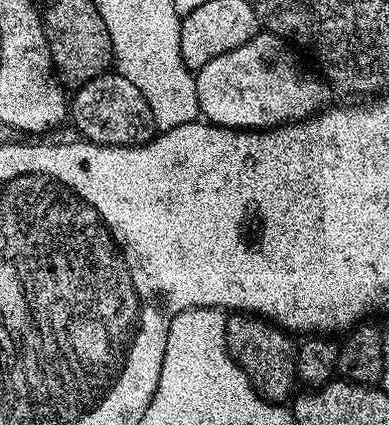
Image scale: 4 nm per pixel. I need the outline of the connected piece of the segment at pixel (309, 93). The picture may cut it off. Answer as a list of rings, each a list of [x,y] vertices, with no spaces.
[[[261,30],[239,50],[211,58],[195,72],[201,116],[224,128],[264,130],[317,115],[330,103],[330,89],[320,75],[312,76],[297,61],[296,54],[274,32]]]

